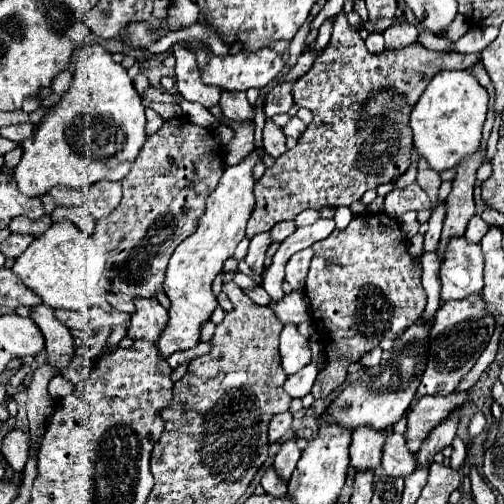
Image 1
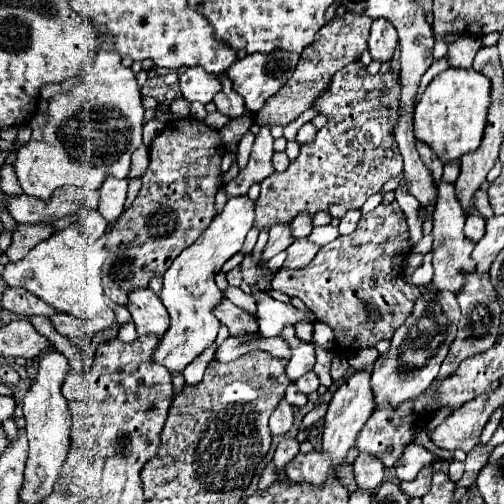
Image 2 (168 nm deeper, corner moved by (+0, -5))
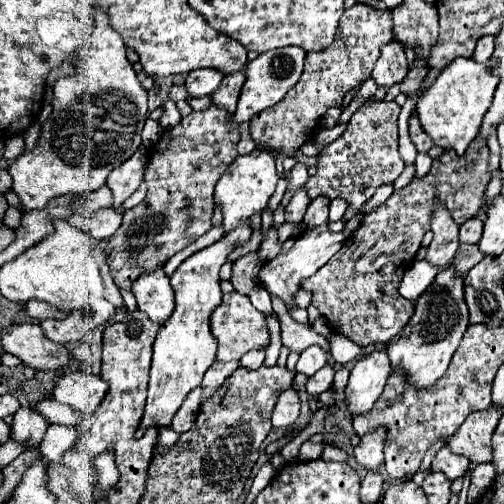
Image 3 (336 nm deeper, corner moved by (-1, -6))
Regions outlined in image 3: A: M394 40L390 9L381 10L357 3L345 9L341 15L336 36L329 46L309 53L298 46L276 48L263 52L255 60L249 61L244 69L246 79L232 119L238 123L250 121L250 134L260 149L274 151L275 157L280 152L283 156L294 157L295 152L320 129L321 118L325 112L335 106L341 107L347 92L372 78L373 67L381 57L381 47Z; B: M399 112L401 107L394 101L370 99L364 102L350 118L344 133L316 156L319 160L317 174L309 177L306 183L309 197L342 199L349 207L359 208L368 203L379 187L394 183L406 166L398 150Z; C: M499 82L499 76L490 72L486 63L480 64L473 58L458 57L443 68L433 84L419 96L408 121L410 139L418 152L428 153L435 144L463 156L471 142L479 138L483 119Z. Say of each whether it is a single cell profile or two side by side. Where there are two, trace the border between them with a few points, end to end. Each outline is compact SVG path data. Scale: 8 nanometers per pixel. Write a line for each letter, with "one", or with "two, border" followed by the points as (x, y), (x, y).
A: two, border (306, 53), (303, 70), (298, 82), (282, 100), (273, 106), (261, 110), (250, 121)
B: one
C: two, border (416, 109), (420, 126), (434, 143)

